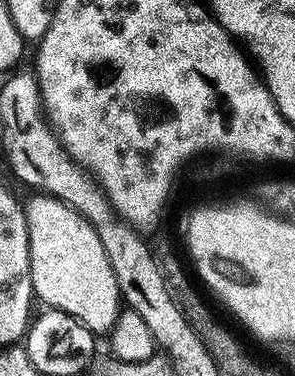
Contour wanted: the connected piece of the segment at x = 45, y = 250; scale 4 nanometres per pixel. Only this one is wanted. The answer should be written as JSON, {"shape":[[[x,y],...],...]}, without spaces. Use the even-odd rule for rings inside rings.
{"shape":[[[41,195],[25,202],[26,226],[30,236],[30,278],[34,284],[34,295],[43,306],[58,309],[61,313],[72,315],[81,321],[91,333],[106,334],[113,330],[119,316],[120,290],[110,257],[104,251],[104,243],[98,237],[93,225],[84,220],[71,205],[59,201],[51,195]]]}

